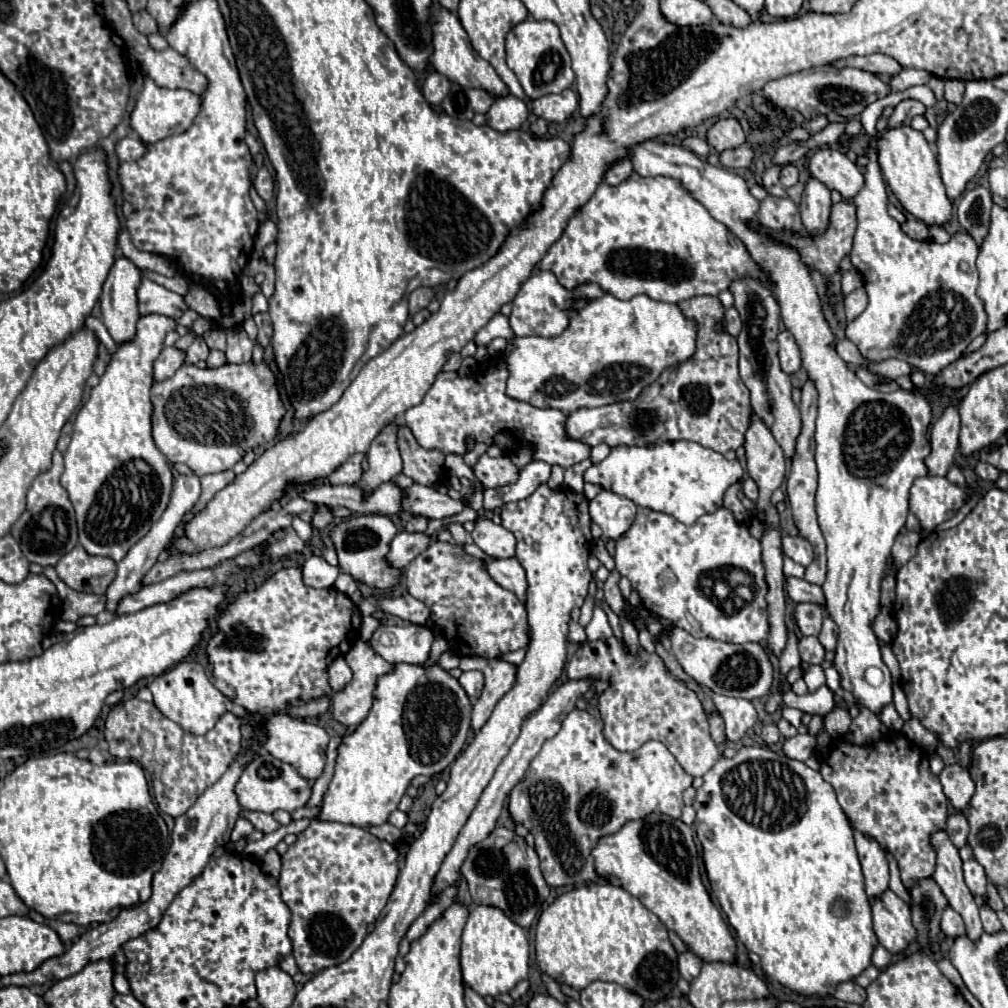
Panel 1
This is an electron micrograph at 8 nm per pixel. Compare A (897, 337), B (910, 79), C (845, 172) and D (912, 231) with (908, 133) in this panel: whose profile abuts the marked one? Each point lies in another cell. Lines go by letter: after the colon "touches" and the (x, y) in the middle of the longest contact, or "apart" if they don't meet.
A: touches (880, 168)
B: apart
C: apart
D: touches (922, 222)

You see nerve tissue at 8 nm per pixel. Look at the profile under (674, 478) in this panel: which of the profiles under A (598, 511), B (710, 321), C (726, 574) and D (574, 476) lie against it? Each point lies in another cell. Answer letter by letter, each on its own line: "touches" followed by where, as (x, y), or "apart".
A: touches (621, 496)
B: touches (671, 441)
C: touches (676, 518)
D: touches (584, 472)

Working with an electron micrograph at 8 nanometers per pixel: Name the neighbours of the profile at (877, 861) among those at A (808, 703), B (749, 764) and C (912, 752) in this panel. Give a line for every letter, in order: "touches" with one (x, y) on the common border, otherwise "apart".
A: apart
B: touches (860, 866)
C: touches (871, 838)

